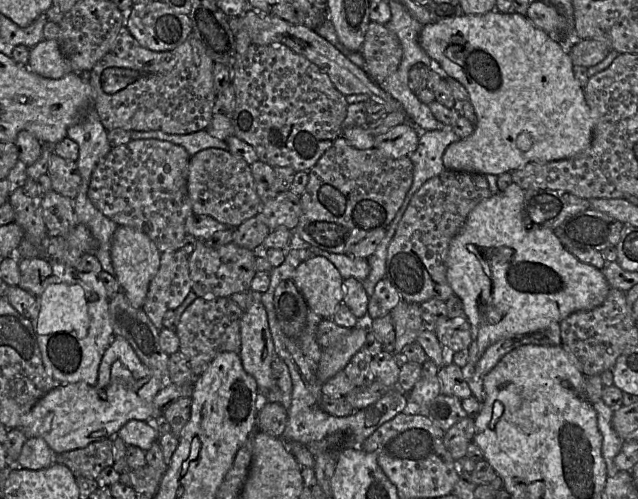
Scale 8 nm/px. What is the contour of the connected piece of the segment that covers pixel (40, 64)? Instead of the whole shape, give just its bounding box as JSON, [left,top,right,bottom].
[28,39,74,79]

